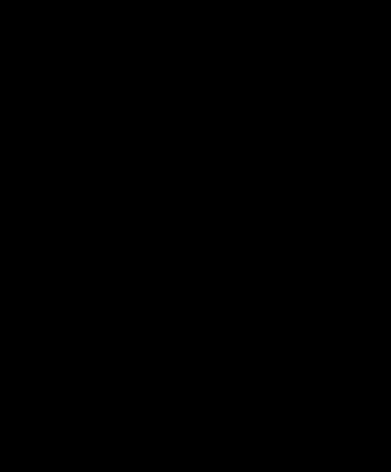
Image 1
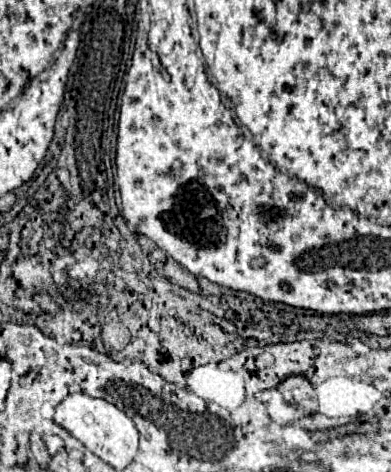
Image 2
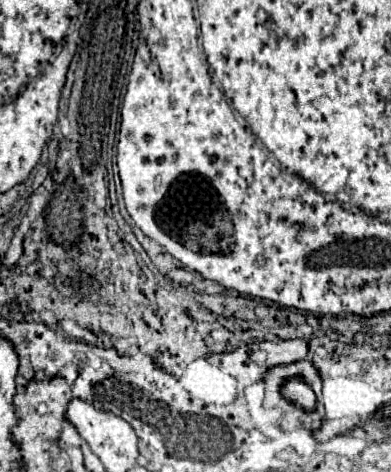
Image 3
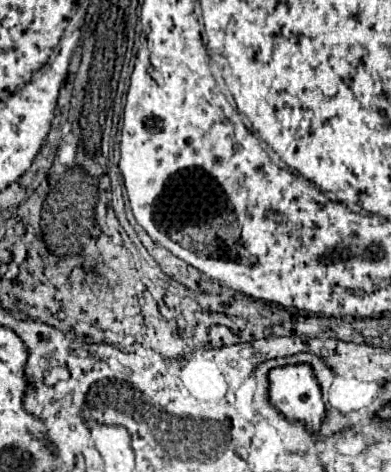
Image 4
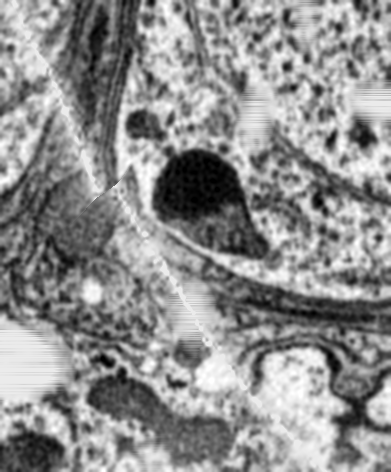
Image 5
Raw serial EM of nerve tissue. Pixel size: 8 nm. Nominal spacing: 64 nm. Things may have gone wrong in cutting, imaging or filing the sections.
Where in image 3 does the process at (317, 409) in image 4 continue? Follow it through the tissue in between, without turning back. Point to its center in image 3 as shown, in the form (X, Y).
(300, 394)

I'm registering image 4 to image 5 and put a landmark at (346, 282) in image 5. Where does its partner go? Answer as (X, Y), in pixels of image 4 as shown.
(342, 295)

